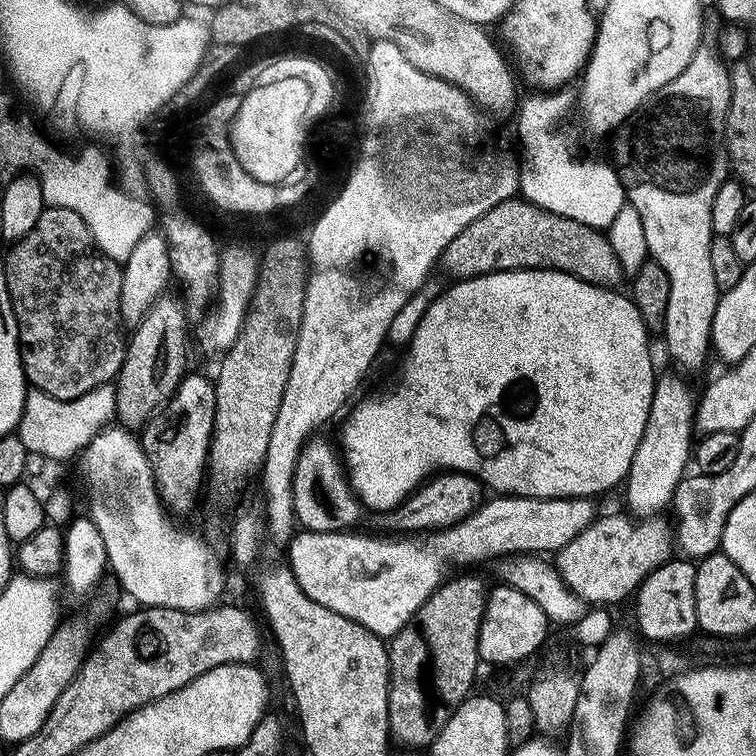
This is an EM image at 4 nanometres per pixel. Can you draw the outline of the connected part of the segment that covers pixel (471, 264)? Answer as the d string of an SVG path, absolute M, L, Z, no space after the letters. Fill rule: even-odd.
M513 198L498 202L482 218L470 222L450 246L446 246L442 257L442 268L449 272L453 281L468 280L472 276L485 276L491 272L520 272L524 268L545 268L562 274L570 274L582 282L599 284L602 288L615 289L620 279L626 276L623 266L619 264L611 242L601 229L591 228L574 218L559 216L542 210L536 204L523 198Z

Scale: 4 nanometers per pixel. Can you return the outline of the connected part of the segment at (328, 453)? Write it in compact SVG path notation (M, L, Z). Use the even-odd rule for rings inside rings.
M320 434L313 435L304 443L298 454L292 478L292 498L296 523L309 532L343 532L355 529L360 520L362 505L348 482L348 473L341 453Z

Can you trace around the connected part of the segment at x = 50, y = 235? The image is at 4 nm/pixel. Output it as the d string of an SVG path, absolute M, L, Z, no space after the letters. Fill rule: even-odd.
M55 206L45 207L38 222L34 222L34 230L9 248L2 282L8 287L16 319L25 381L33 389L62 400L76 399L95 387L112 384L120 373L126 347L125 333L120 333L123 267L99 248L77 212Z

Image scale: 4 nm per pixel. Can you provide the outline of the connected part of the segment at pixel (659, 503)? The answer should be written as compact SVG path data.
M661 375L656 381L643 436L624 480L626 502L636 513L633 515L640 518L657 515L671 505L673 494L686 474L684 468L690 464L692 458L694 419L695 403L689 390L682 386L678 377Z

